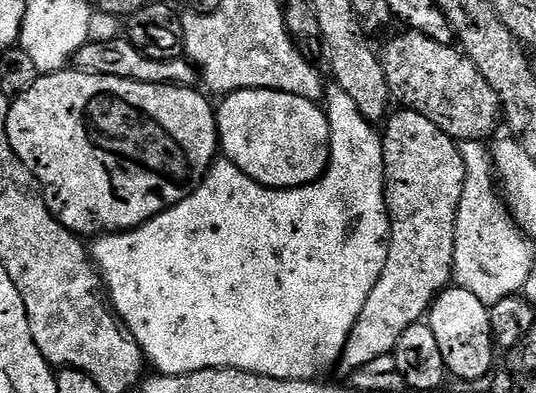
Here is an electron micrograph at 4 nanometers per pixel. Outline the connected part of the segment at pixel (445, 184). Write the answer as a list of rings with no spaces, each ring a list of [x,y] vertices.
[[[401,109],[399,113],[393,113],[382,130],[384,199],[392,225],[392,234],[388,238],[386,268],[382,268],[382,276],[378,276],[378,284],[374,284],[374,292],[370,292],[362,308],[362,316],[358,316],[340,357],[339,369],[352,370],[351,372],[367,371],[371,362],[376,362],[387,354],[389,357],[395,351],[398,340],[402,340],[402,332],[421,321],[432,307],[433,300],[447,290],[453,281],[456,213],[462,200],[464,184],[468,181],[460,148],[456,139],[442,132],[442,128],[430,124],[426,116],[406,109]]]

